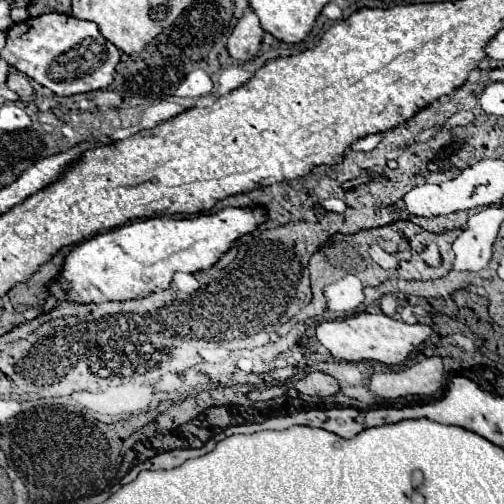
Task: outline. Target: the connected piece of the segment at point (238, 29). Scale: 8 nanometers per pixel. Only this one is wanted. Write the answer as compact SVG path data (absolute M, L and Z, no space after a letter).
M250 10L234 26L234 30L232 30L230 38L228 38L226 50L234 60L248 62L248 60L252 60L256 56L262 36L264 36L264 30L260 28L260 20Z

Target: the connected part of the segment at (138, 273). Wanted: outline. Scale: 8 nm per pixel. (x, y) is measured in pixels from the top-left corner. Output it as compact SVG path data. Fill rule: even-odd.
M220 210L220 214L212 216L196 216L196 218L148 218L138 220L104 234L98 234L80 246L76 246L64 260L64 268L60 272L60 286L52 290L52 294L60 302L106 302L106 300L128 300L128 298L144 298L154 290L164 290L170 286L174 272L194 274L198 270L208 270L216 264L216 260L232 246L238 236L244 236L260 224L260 214L252 214L252 210Z

